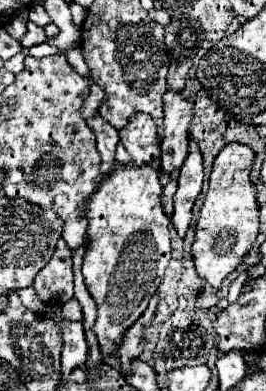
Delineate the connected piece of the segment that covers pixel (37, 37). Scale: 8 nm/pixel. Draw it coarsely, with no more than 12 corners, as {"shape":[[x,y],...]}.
{"shape":[[28,21],[22,47],[44,43],[44,29]]}

